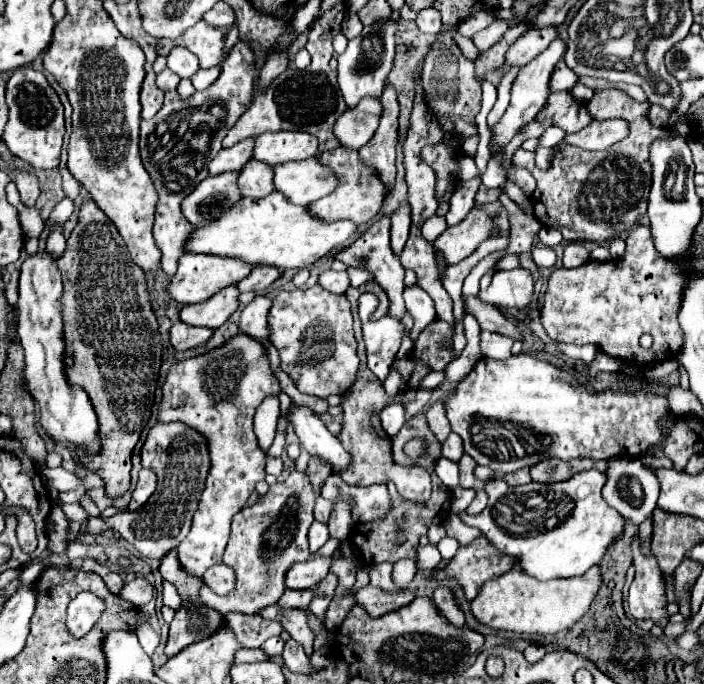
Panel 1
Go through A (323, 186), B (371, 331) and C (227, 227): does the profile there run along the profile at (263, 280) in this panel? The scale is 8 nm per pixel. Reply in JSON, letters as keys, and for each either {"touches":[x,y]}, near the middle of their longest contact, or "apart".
{"A":"apart","B":"apart","C":{"touches":[269,265]}}

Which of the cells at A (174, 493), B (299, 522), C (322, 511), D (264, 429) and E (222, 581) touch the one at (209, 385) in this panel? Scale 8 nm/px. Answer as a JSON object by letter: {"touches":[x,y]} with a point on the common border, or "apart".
{"A":{"touches":[206,476]},"B":{"touches":[229,533]},"C":"apart","D":{"touches":[253,421]},"E":{"touches":[208,569]}}

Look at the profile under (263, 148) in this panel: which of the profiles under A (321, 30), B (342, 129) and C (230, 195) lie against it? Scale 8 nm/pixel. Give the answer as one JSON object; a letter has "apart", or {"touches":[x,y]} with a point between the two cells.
{"A":{"touches":[294,130]},"B":"apart","C":"apart"}

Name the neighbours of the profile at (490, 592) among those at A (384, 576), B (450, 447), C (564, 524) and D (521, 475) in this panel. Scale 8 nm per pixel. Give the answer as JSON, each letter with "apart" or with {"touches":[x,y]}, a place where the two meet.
{"A":"apart","B":"apart","C":{"touches":[555,577]},"D":"apart"}

